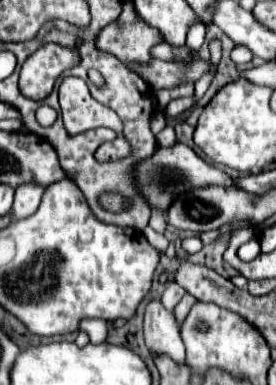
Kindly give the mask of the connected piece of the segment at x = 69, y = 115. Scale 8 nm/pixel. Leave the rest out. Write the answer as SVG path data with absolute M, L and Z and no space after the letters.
M65 78L59 86L59 104L65 128L71 136L97 127L109 127L121 133L121 121L115 112L91 98L87 84L81 78Z

